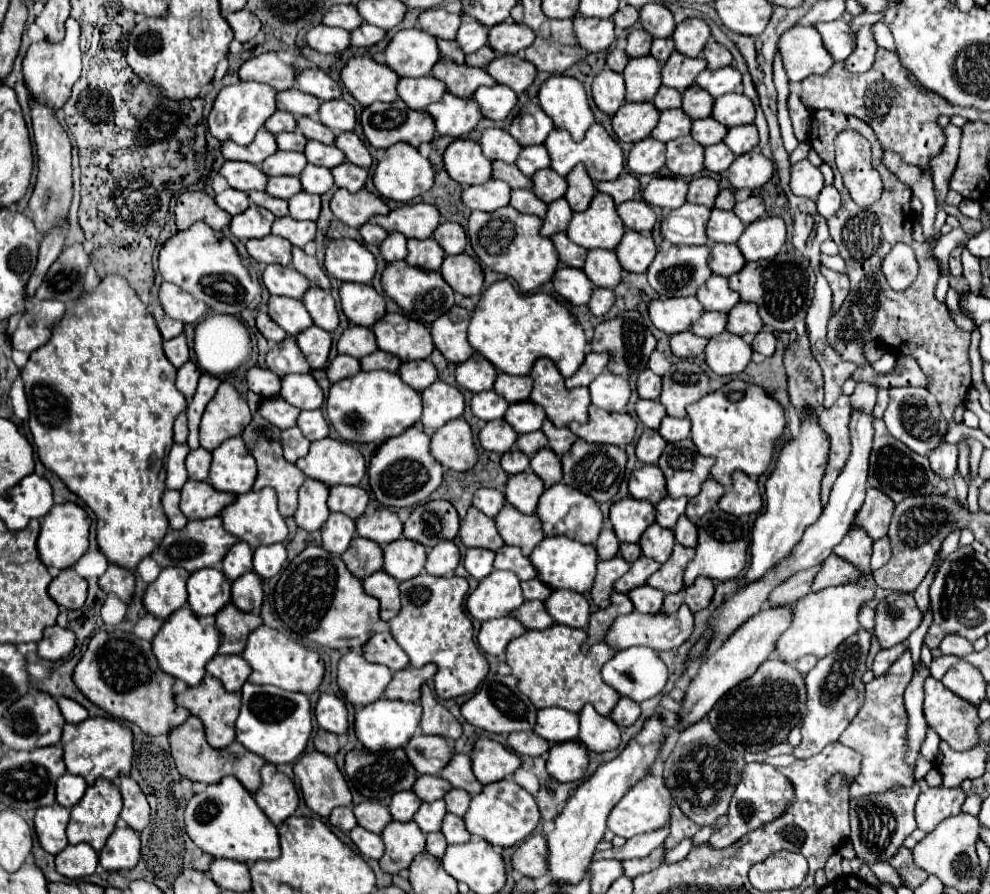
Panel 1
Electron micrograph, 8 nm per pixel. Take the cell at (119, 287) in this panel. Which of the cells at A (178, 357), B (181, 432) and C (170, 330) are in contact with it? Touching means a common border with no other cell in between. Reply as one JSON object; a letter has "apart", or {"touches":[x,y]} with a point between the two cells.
{"A":{"touches":[167,357]},"B":{"touches":[173,424]},"C":{"touches":[160,333]}}

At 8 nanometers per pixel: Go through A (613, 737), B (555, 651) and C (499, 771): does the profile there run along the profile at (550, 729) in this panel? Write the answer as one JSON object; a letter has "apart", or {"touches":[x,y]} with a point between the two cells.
{"A":{"touches":[579,725]},"B":{"touches":[559,707]},"C":"apart"}

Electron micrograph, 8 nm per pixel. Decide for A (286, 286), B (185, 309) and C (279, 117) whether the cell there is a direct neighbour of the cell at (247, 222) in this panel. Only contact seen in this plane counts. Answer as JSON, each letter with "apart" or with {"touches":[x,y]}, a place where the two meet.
{"A":"apart","B":"apart","C":"apart"}

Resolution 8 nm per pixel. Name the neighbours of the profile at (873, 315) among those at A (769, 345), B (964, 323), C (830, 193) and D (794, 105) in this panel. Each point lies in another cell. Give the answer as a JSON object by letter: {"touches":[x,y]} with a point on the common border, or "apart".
{"A":"apart","B":{"touches":[955,323]},"C":{"touches":[840,200]},"D":{"touches":[809,126]}}

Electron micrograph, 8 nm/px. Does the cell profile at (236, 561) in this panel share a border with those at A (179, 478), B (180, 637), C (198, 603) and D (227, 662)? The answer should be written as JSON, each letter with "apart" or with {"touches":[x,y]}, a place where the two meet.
{"A":"apart","B":"apart","C":{"touches":[225,576]},"D":"apart"}

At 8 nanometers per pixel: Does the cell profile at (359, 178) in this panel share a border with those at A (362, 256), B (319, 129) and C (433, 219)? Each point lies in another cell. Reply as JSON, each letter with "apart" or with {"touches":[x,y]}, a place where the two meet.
{"A":"apart","B":"apart","C":"apart"}

